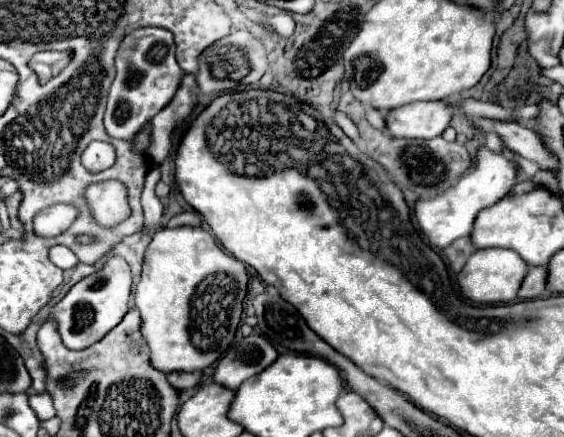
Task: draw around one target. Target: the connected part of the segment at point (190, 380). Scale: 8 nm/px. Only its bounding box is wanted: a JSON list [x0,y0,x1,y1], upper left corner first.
[168,372,202,390]

